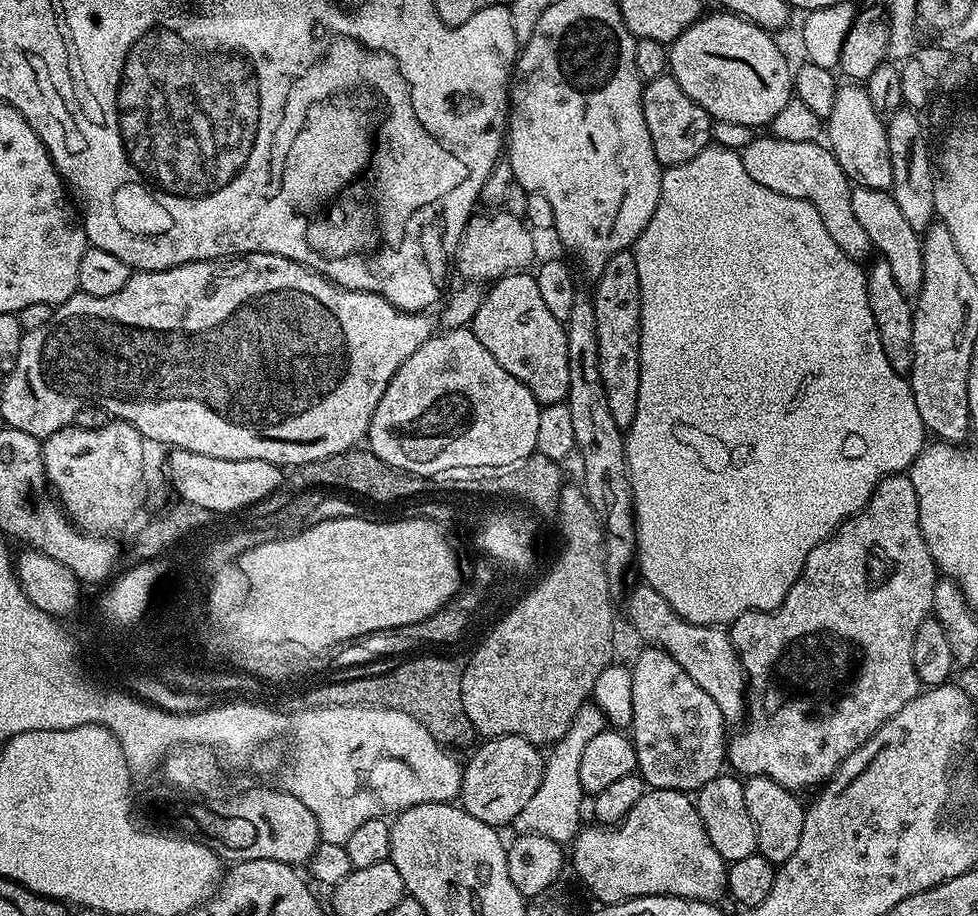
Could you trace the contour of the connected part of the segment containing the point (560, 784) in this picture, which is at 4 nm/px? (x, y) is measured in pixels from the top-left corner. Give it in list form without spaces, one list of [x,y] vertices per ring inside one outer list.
[[[595,706],[581,708],[580,713],[568,728],[568,733],[551,745],[549,752],[552,753],[547,753],[542,782],[538,786],[534,798],[530,798],[530,802],[526,802],[522,814],[518,814],[518,818],[514,821],[517,833],[533,832],[557,842],[568,842],[580,831],[582,823],[590,824],[595,821],[595,797],[586,794],[584,787],[580,784],[578,762],[582,762],[582,750],[586,750],[586,742],[590,742],[590,738],[594,738],[594,734],[605,731],[605,728],[606,721],[599,708]]]

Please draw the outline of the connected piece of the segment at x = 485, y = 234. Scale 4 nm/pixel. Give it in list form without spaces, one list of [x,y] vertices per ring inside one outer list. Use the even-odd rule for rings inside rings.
[[[492,210],[489,216],[473,215],[464,228],[454,253],[454,272],[464,282],[495,282],[512,272],[523,272],[536,256],[536,244],[532,241],[533,229],[519,216],[511,216],[503,210]]]

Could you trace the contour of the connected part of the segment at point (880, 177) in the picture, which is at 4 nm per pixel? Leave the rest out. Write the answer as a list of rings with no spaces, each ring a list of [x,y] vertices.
[[[844,82],[837,87],[834,110],[830,110],[830,114],[826,118],[826,140],[831,147],[834,158],[838,158],[838,166],[842,166],[842,170],[853,185],[884,192],[891,189],[892,171],[890,170],[888,129],[880,113],[874,110],[874,105],[870,102],[868,89],[863,83]]]

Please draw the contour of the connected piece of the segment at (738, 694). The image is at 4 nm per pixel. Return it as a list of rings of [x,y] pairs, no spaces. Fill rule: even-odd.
[[[649,584],[638,586],[628,596],[628,620],[632,628],[644,639],[645,645],[666,650],[722,710],[725,721],[732,722],[746,712],[746,677],[738,654],[732,645],[731,635],[723,627],[710,624],[691,624],[684,620]]]

